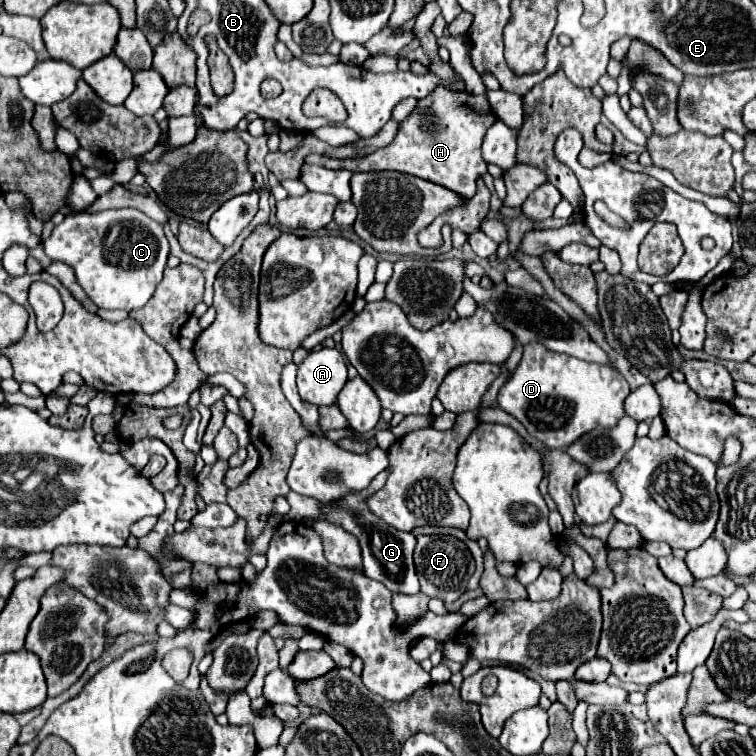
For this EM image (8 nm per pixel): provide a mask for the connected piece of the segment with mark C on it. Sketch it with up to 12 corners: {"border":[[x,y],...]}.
{"border":[[136,208],[68,214],[44,240],[98,308],[152,298],[168,258]]}

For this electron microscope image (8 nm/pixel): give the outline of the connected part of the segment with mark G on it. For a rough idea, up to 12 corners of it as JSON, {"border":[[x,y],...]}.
{"border":[[364,492],[324,508],[358,538],[364,574],[392,592],[420,592],[416,536],[380,522]]}

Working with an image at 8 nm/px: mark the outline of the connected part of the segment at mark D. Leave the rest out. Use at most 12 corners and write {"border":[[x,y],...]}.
{"border":[[524,346],[498,404],[544,446],[624,416],[610,366]]}

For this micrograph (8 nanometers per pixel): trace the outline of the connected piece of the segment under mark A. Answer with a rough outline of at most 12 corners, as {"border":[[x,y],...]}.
{"border":[[322,348],[298,366],[302,400],[328,406],[346,382],[346,358]]}

